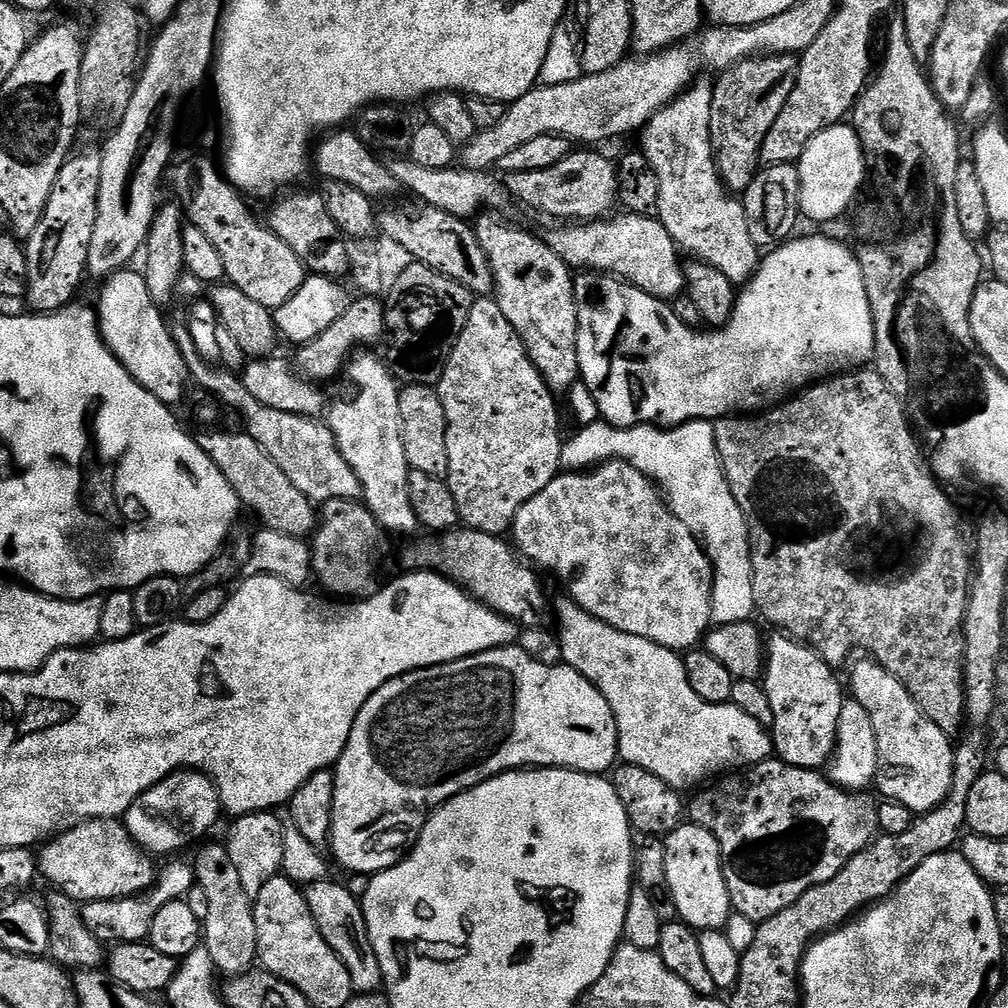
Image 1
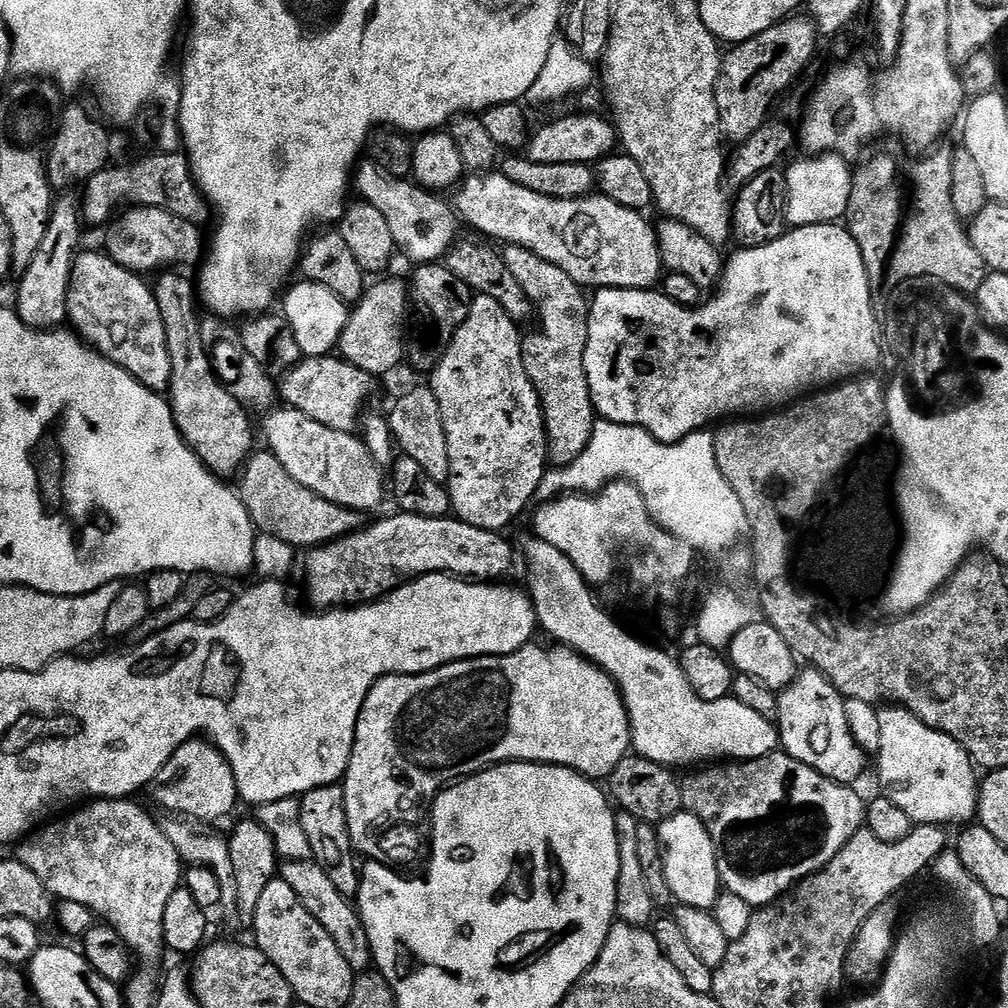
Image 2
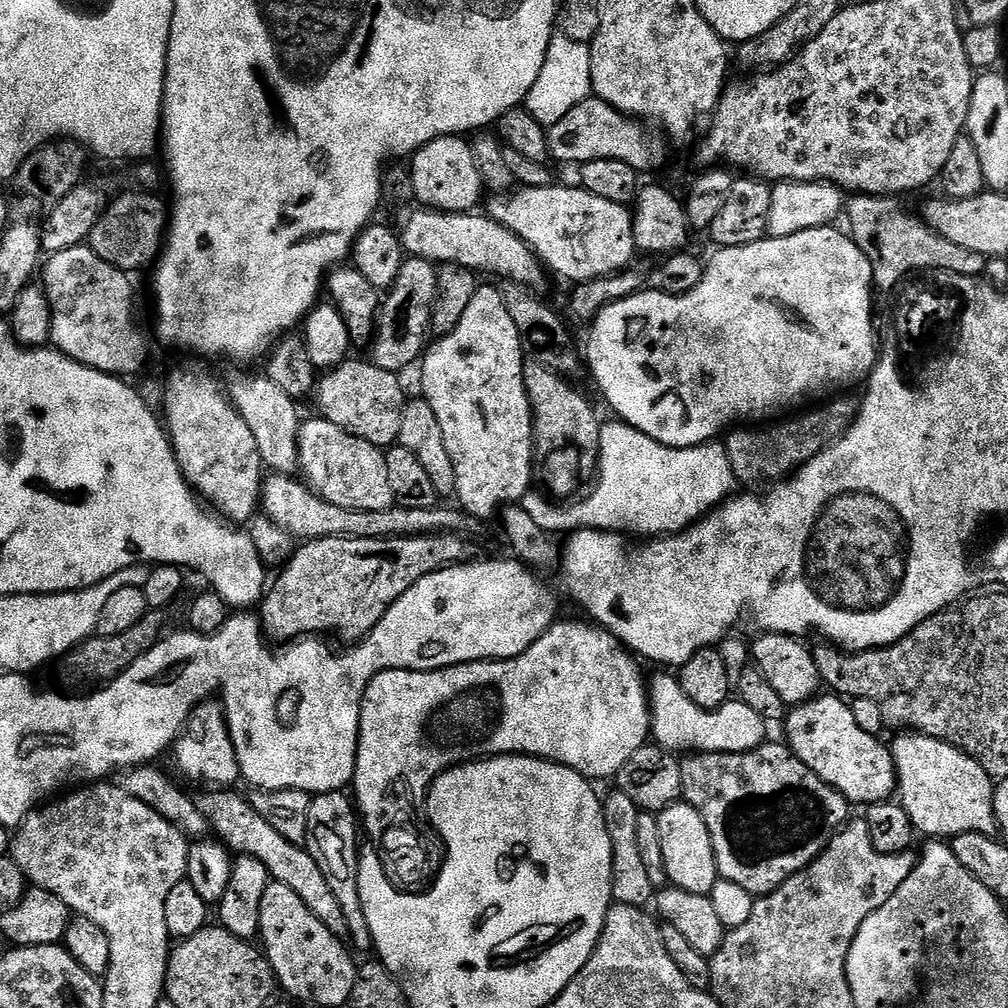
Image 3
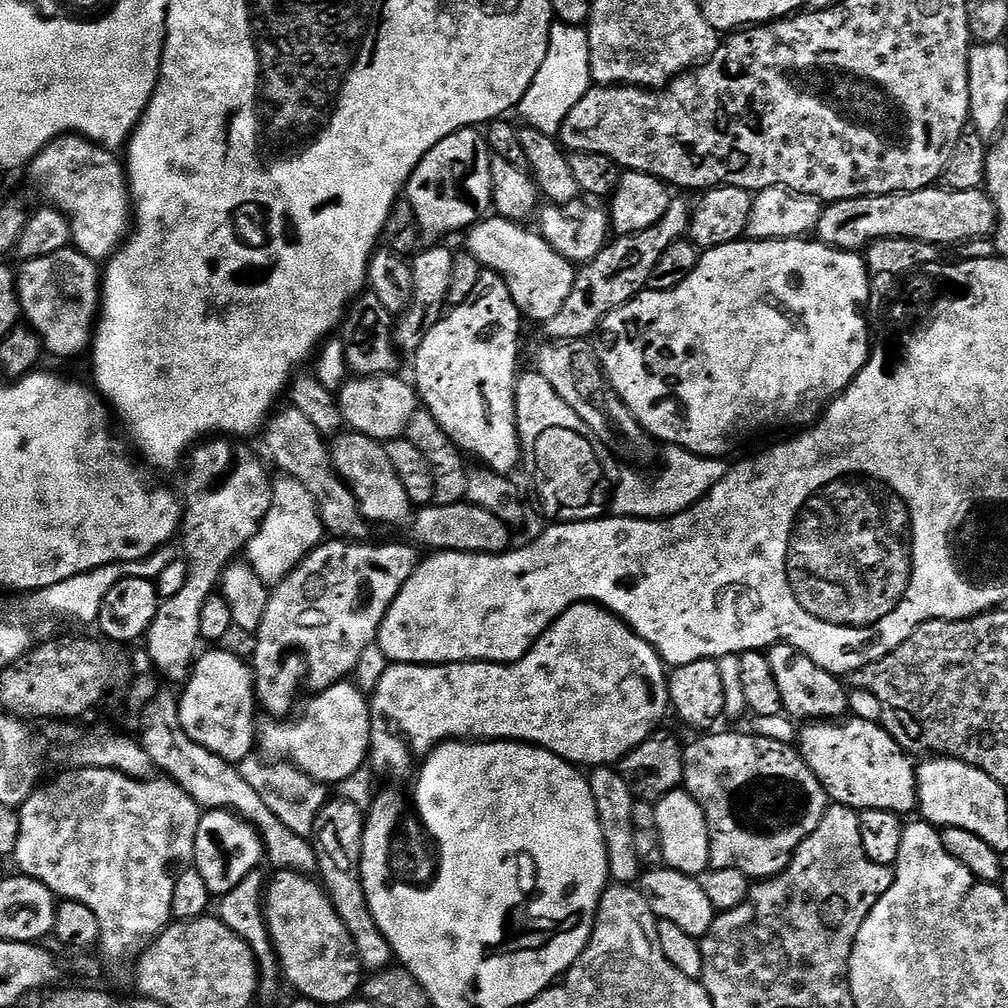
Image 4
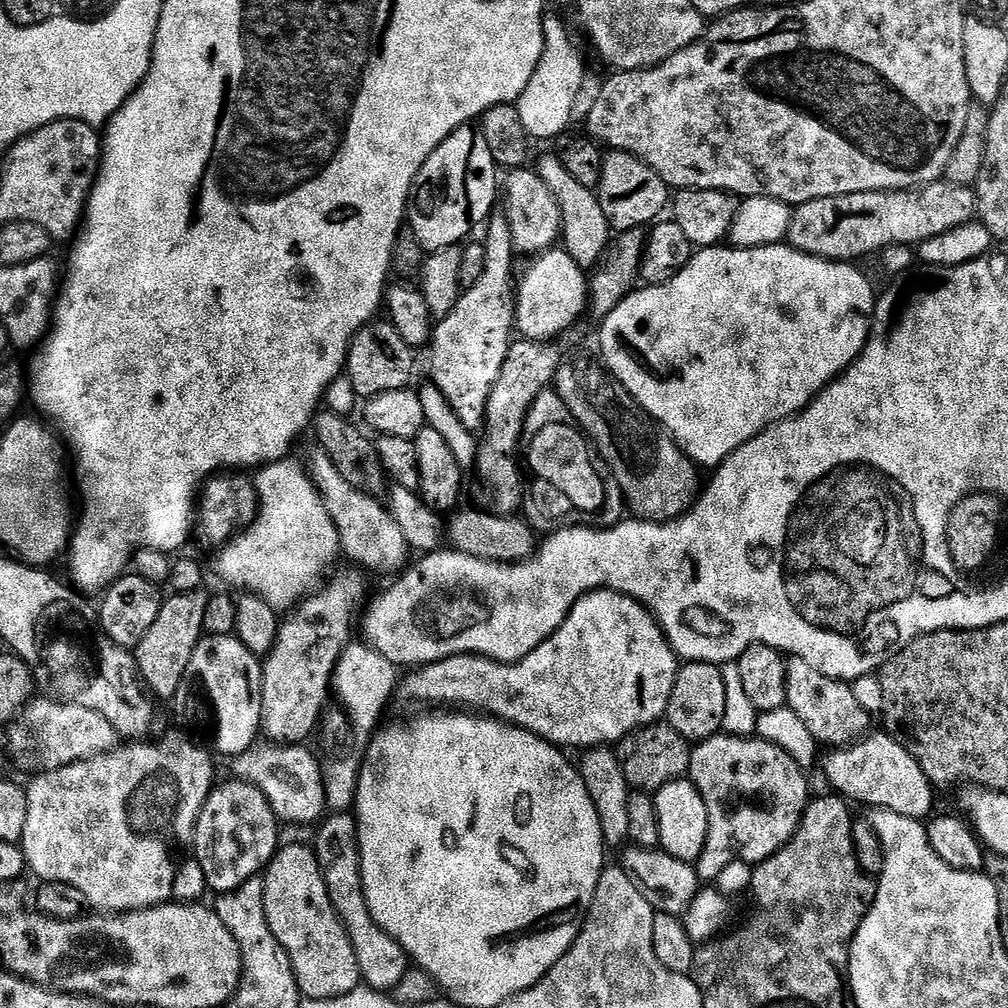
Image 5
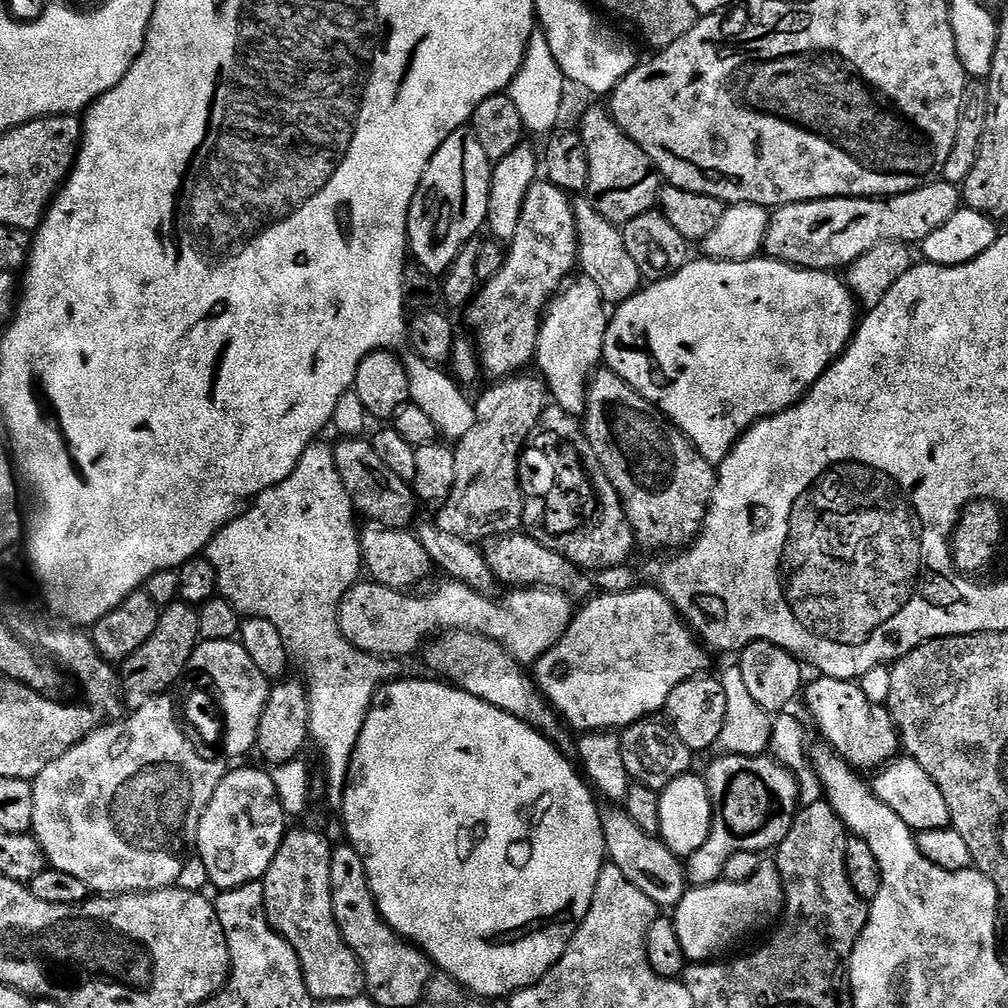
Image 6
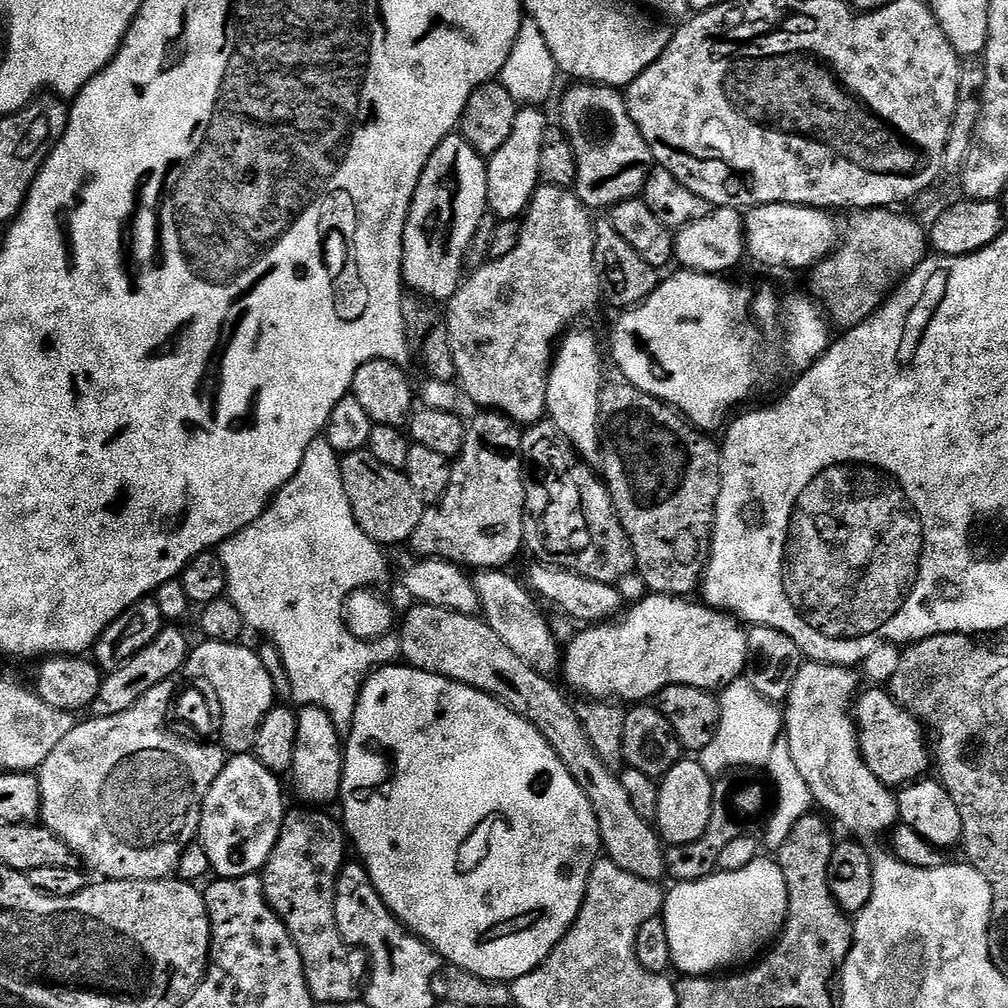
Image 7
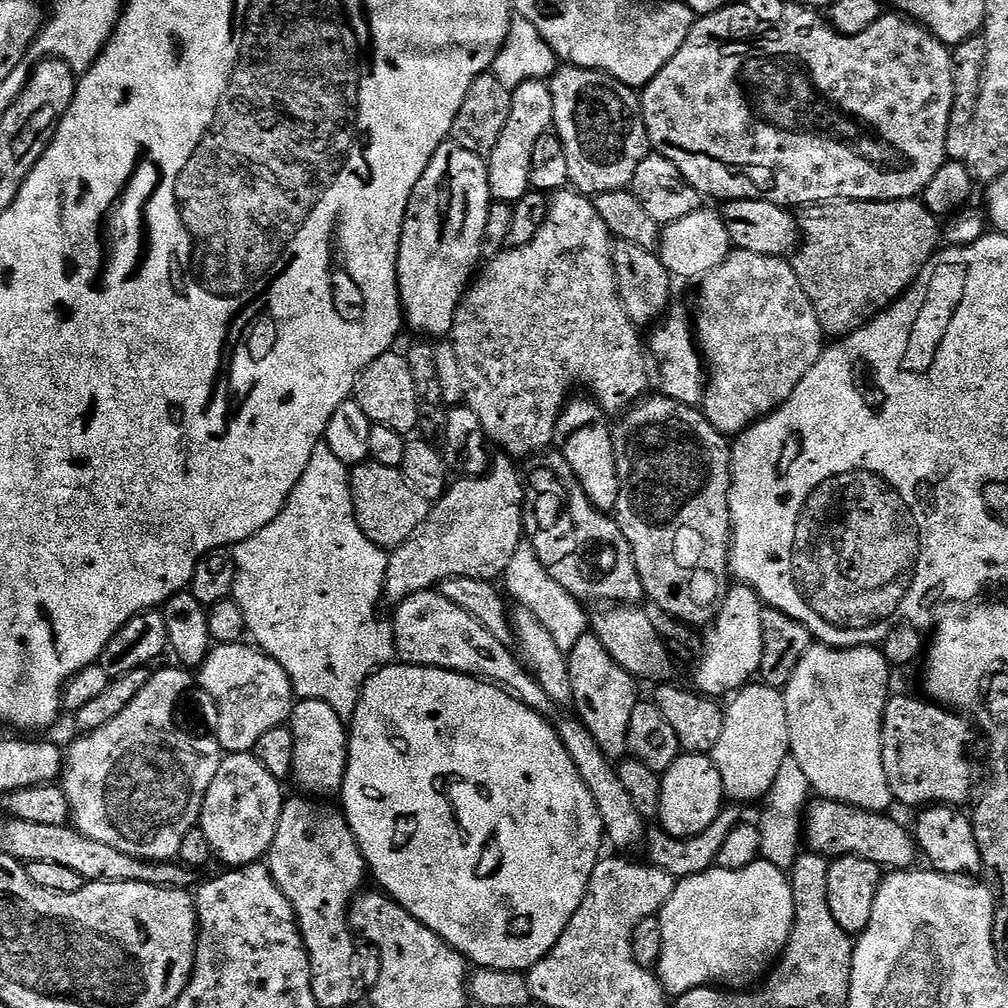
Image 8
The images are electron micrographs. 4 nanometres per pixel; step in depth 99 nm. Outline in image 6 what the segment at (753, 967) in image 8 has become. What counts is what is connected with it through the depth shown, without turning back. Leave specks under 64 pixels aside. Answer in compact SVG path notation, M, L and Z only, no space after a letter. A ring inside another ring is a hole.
M772 866L760 867L754 874L754 878L750 878L746 882L717 882L708 884L705 888L689 887L674 909L674 919L678 938L682 942L684 959L688 962L711 961L713 958L719 957L716 955L723 948L730 947L739 936L750 935L756 927L766 927L772 919L775 921L783 911L784 887L780 881L780 873Z

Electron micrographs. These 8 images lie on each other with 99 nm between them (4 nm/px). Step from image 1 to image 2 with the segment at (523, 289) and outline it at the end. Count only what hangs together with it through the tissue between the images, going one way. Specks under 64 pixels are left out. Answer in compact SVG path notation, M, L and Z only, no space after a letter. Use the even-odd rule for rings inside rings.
M510 244L503 249L502 255L506 266L510 266L510 274L514 274L518 284L526 290L535 319L540 319L540 332L533 336L525 335L520 345L522 366L526 366L526 374L542 406L549 461L556 466L572 464L578 454L586 450L598 419L584 365L586 342L590 334L589 297L585 289L576 284L570 274L566 274L566 270L558 270L554 262L546 262L546 258L538 258L538 254L530 250Z

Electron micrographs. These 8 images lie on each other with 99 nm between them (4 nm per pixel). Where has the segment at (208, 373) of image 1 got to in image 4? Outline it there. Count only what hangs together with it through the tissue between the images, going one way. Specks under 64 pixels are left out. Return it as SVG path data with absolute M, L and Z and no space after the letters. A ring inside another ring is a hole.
M349 431L348 436L344 435L335 437L336 445L331 445L330 457L336 475L356 500L360 515L371 523L373 520L376 524L407 525L413 515L414 505L410 502L402 482L398 482L398 474L394 474L394 466L390 466L390 458L386 458L384 444L354 431Z

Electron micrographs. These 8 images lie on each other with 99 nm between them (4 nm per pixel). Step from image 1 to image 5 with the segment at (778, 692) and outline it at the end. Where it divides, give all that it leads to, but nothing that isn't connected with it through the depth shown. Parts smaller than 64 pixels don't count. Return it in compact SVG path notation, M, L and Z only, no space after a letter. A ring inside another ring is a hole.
M869 734L863 740L829 751L827 755L825 760L823 757L822 768L824 764L824 776L832 783L831 791L853 805L869 804L869 809L890 810L917 822L927 821L933 815L933 784L926 778L922 766L893 736Z

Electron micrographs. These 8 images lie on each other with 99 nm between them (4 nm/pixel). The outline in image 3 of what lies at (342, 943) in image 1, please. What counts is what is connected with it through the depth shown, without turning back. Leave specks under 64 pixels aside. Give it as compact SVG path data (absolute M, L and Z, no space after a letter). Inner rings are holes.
M236 790L204 791L208 792L202 793L201 796L197 795L195 802L198 810L202 810L202 814L206 814L209 829L233 853L258 858L258 862L262 862L262 866L266 866L269 877L275 883L290 886L290 890L294 890L294 894L298 894L298 898L302 898L302 902L306 902L310 914L314 914L314 918L318 918L318 922L322 922L322 926L326 926L326 930L330 930L335 936L347 937L348 927L346 918L342 915L342 906L338 906L338 898L334 898L334 894L330 894L330 885L326 883L322 870L318 870L318 862L314 862L307 847L282 838L282 835L278 834L269 822L266 822L257 810L252 808L248 798L244 796L242 798L238 793L232 792Z

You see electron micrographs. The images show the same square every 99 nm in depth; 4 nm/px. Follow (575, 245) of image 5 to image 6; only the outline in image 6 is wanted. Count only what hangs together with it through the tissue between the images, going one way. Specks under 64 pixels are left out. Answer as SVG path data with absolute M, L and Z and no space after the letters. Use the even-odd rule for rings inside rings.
M580 198L572 205L576 219L576 233L578 234L578 268L583 275L598 286L605 302L612 306L619 306L629 300L642 287L642 277L634 258L626 250L624 233L617 225L612 224L598 210L594 210L592 201Z

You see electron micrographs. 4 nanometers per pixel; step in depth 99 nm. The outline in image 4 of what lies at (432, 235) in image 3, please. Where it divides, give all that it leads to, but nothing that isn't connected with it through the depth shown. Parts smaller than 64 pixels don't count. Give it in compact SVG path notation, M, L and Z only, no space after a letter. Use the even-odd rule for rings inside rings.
M492 214L481 220L479 224L473 224L471 228L467 229L467 236L467 252L477 260L481 269L496 272L504 279L514 302L520 308L521 317L528 319L529 316L532 320L546 322L550 318L554 318L554 314L558 314L558 310L562 310L566 298L570 298L570 294L574 290L577 269L571 260L562 258L562 254L558 254L558 250L554 250L554 246L550 246L550 242L546 242L539 231L532 229L531 232L523 223Z

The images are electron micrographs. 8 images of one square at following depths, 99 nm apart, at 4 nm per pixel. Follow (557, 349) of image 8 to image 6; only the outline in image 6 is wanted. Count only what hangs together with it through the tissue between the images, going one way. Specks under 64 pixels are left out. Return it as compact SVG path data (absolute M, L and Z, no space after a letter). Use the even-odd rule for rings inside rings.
M547 182L532 184L522 206L522 218L518 218L518 234L507 245L508 257L502 270L486 281L467 305L468 324L476 331L474 344L480 353L480 367L492 378L523 373L527 369L524 367L536 359L540 321L552 297L561 291L578 264L572 205L569 193L558 186Z

